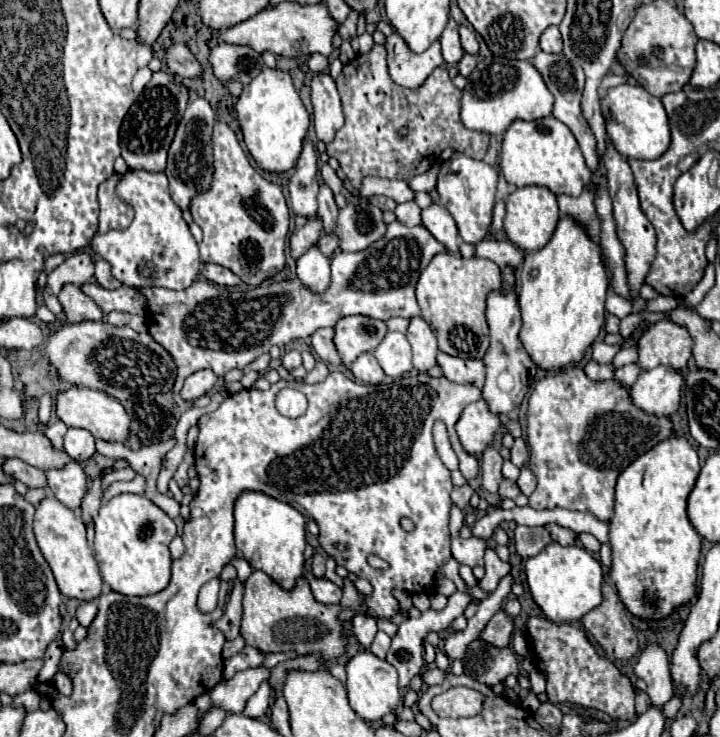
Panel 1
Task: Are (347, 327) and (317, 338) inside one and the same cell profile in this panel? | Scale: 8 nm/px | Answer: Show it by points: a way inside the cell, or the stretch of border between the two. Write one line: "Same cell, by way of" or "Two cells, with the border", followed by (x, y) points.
Two cells, with the border (334, 327), (335, 334), (333, 337), (333, 341), (334, 346), (336, 347), (337, 353), (339, 354), (341, 360), (341, 366)

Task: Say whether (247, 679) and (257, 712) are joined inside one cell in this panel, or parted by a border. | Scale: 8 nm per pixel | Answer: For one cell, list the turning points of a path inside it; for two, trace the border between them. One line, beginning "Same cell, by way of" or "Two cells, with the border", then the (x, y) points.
Two cells, with the border (242, 713), (242, 710), (244, 710), (244, 708), (246, 707), (248, 700), (260, 689), (260, 686), (264, 682), (269, 683)

